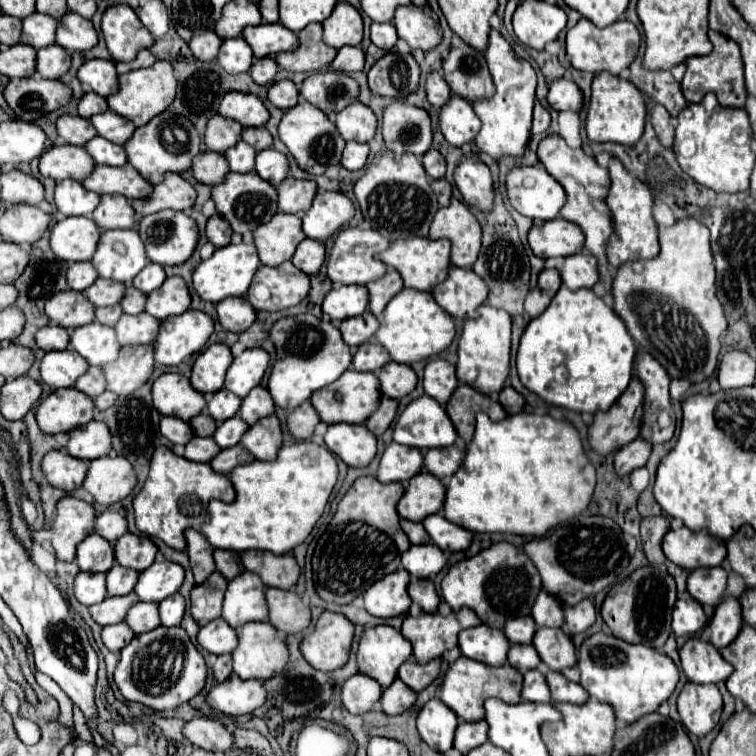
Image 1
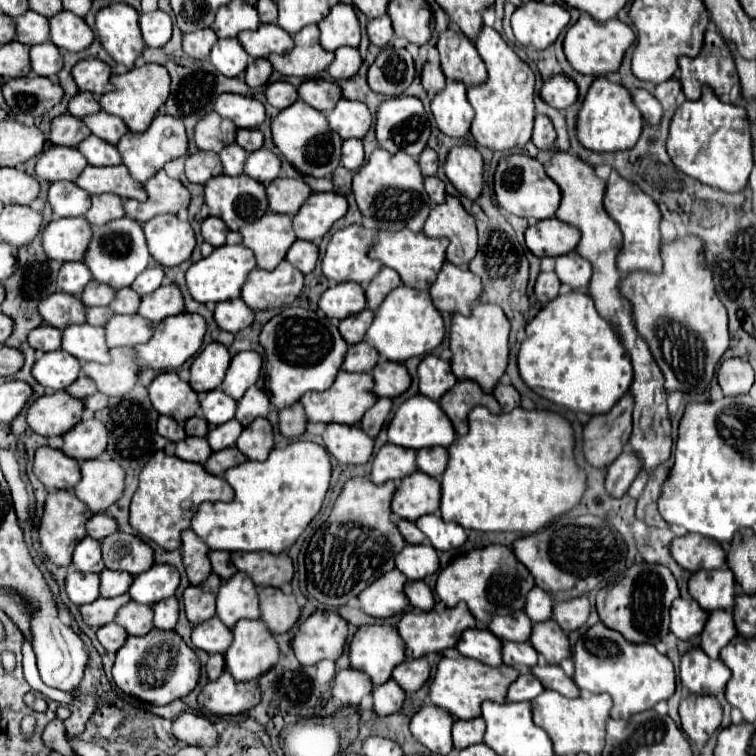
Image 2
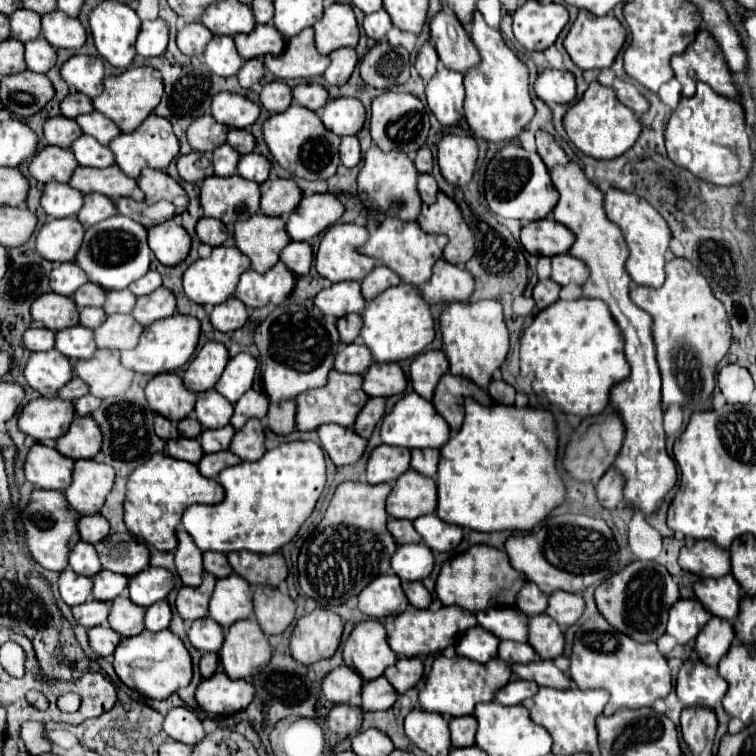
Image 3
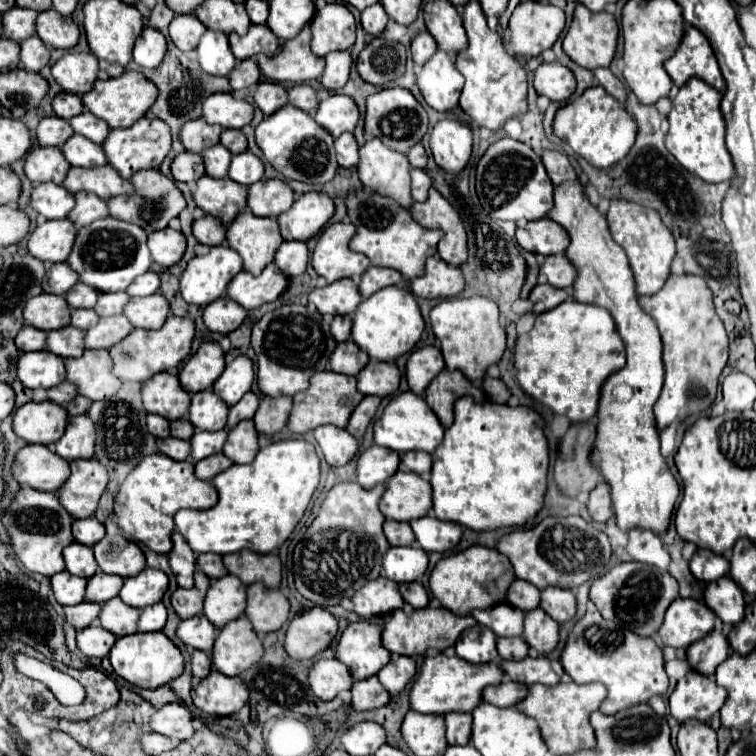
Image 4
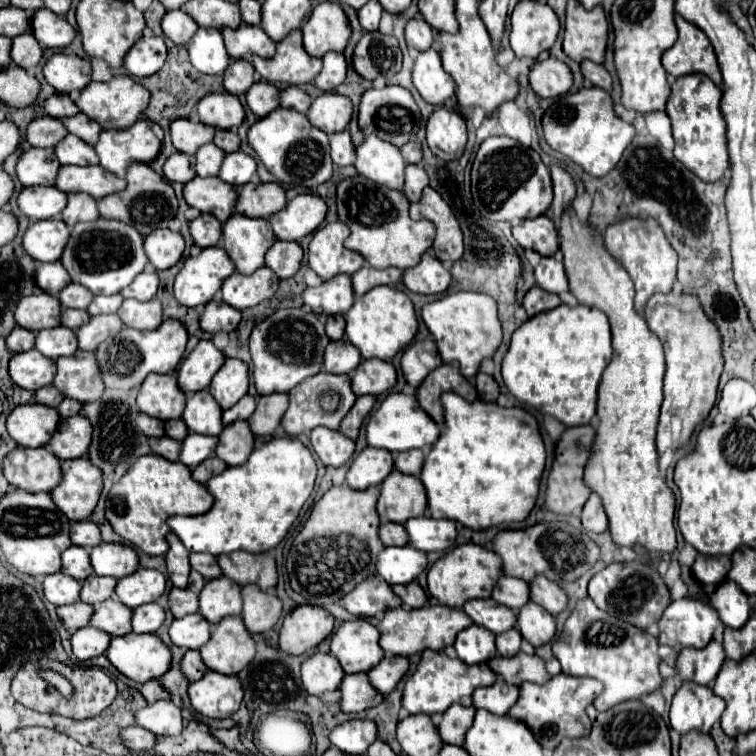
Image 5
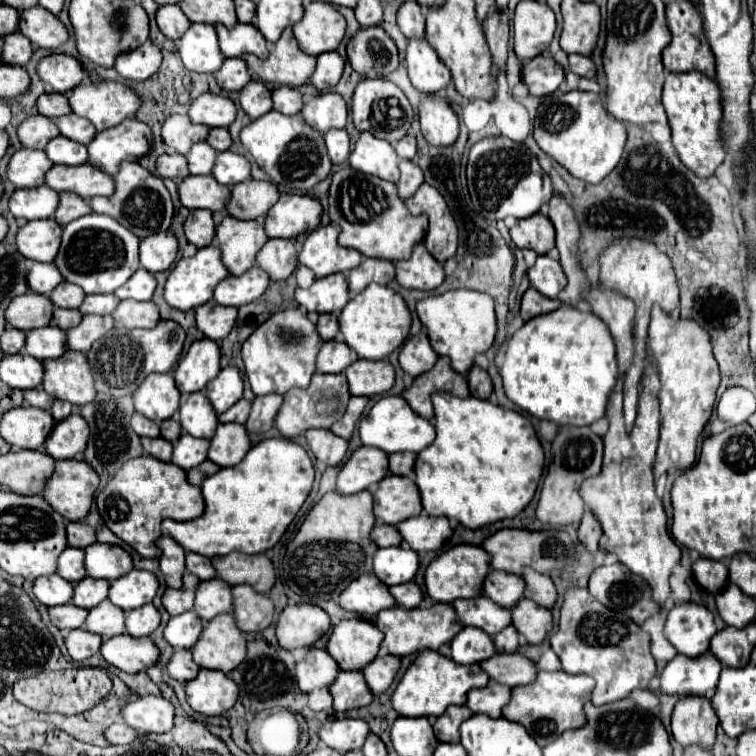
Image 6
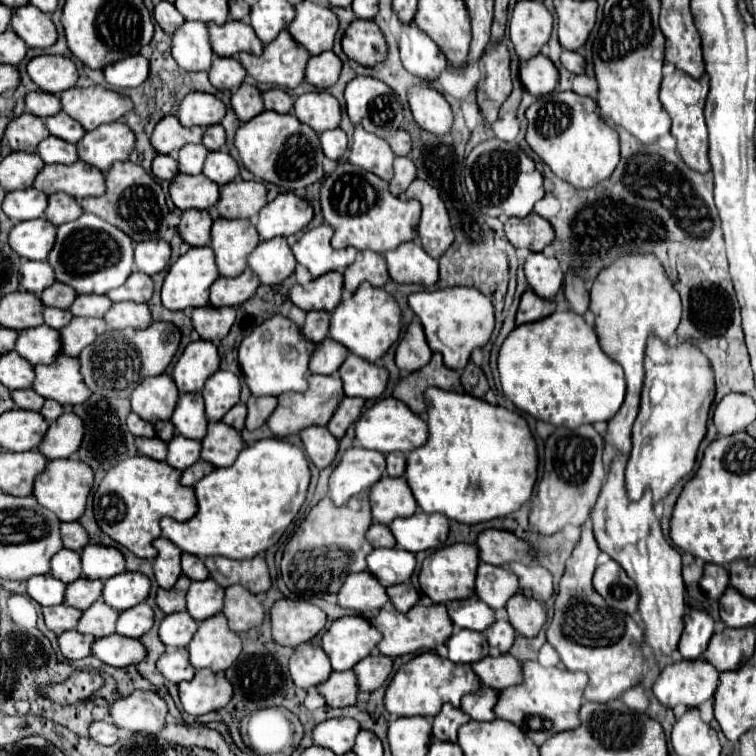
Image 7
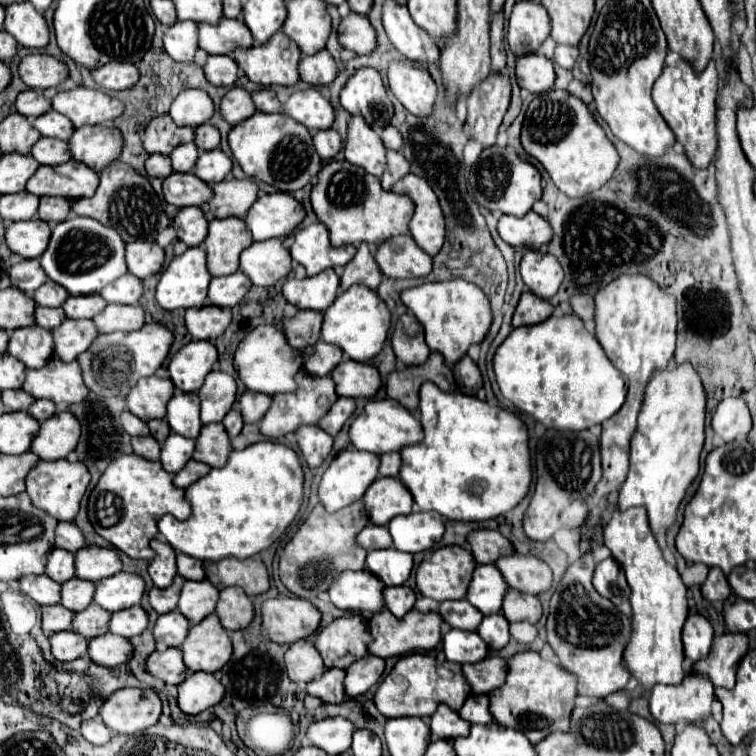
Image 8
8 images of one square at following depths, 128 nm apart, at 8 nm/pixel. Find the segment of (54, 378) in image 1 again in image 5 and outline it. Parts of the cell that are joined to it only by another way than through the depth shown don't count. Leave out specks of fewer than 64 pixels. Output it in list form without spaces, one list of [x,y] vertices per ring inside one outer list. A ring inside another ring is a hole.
[[[28,350],[28,352],[14,354],[10,358],[8,374],[14,380],[14,384],[22,386],[24,390],[34,392],[42,386],[52,384],[56,366],[50,358],[44,358],[38,350]]]

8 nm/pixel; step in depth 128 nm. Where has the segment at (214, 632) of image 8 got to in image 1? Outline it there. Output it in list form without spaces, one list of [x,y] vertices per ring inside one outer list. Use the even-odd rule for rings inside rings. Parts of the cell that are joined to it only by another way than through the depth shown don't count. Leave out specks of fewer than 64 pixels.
[[[248,622],[236,630],[238,646],[232,652],[234,674],[240,678],[268,680],[284,668],[288,660],[286,642],[268,622]]]

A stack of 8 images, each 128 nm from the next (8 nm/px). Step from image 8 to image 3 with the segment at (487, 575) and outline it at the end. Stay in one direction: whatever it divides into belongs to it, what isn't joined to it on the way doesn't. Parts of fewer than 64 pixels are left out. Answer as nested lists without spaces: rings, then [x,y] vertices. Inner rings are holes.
[[[526,582],[520,590],[520,594],[516,596],[516,606],[528,616],[536,616],[536,614],[542,614],[546,610],[548,596],[542,594],[532,582]]]

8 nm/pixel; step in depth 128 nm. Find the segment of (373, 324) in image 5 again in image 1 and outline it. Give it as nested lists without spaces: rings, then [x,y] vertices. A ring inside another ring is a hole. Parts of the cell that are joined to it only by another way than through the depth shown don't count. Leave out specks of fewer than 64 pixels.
[[[404,288],[400,294],[396,294],[388,306],[384,308],[380,328],[374,334],[374,340],[380,342],[390,358],[400,364],[414,364],[418,360],[430,358],[434,354],[440,354],[450,346],[454,340],[454,322],[452,316],[448,316],[432,298],[430,292],[420,292],[414,288]]]

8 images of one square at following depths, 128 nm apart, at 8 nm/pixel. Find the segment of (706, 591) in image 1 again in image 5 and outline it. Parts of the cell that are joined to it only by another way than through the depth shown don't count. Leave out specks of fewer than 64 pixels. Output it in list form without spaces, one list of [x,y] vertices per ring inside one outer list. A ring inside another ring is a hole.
[[[732,580],[720,584],[720,588],[710,596],[710,604],[720,614],[720,620],[730,628],[740,628],[750,618],[748,596]]]

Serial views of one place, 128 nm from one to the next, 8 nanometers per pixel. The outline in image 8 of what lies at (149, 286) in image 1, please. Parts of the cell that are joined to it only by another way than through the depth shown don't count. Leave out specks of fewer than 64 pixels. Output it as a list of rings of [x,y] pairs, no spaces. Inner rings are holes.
[[[132,274],[120,276],[116,282],[108,284],[100,296],[108,304],[136,304],[138,298],[142,296],[142,280],[138,280]]]

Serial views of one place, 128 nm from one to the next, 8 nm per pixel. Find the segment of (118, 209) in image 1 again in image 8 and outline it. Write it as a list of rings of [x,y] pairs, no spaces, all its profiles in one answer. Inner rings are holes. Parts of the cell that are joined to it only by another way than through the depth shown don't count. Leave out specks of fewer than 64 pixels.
[[[40,198],[38,218],[48,224],[58,224],[70,216],[70,200],[66,198]]]

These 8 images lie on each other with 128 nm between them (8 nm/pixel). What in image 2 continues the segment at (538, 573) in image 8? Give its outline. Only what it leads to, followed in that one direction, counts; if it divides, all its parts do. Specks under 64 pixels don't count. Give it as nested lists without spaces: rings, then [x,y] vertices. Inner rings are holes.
[[[580,596],[568,602],[556,602],[552,618],[560,624],[564,632],[572,632],[586,622],[588,614],[590,614],[590,602],[586,596]]]

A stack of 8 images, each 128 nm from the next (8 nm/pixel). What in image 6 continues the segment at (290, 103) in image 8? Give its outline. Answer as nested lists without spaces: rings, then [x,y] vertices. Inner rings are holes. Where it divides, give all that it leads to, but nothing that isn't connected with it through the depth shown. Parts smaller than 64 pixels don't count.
[[[322,92],[322,94],[306,100],[300,114],[308,126],[326,134],[330,128],[344,128],[348,110],[346,110],[346,102],[340,94]]]

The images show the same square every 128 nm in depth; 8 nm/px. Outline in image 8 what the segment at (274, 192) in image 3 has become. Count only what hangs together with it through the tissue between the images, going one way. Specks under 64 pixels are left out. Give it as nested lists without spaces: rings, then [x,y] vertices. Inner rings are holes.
[[[226,178],[222,182],[212,184],[212,200],[208,202],[208,212],[214,218],[244,218],[250,206],[256,202],[258,186],[252,180],[236,180]]]

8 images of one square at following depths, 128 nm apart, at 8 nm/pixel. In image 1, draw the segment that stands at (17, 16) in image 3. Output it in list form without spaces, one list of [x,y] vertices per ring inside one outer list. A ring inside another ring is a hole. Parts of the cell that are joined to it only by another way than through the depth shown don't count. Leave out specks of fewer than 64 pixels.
[[[30,14],[28,18],[22,20],[22,38],[20,42],[32,46],[32,48],[44,48],[54,44],[54,36],[56,36],[56,26],[58,20],[46,14]]]

